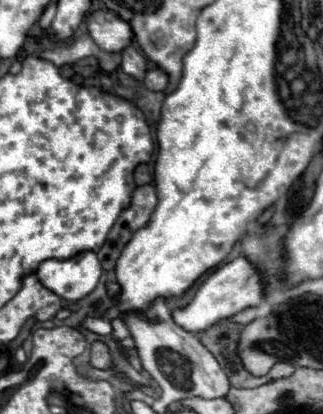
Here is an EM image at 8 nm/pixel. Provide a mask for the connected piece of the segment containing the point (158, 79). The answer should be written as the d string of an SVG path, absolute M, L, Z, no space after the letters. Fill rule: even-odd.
M160 68L156 70L148 70L146 78L144 78L144 86L148 90L154 90L154 92L164 92L168 88L168 74Z

